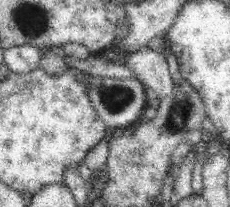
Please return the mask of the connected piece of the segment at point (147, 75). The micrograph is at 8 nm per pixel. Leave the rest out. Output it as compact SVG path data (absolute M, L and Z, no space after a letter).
M142 47L128 57L127 65L146 88L156 92L158 99L174 95L175 87L168 70L167 59L162 55Z

